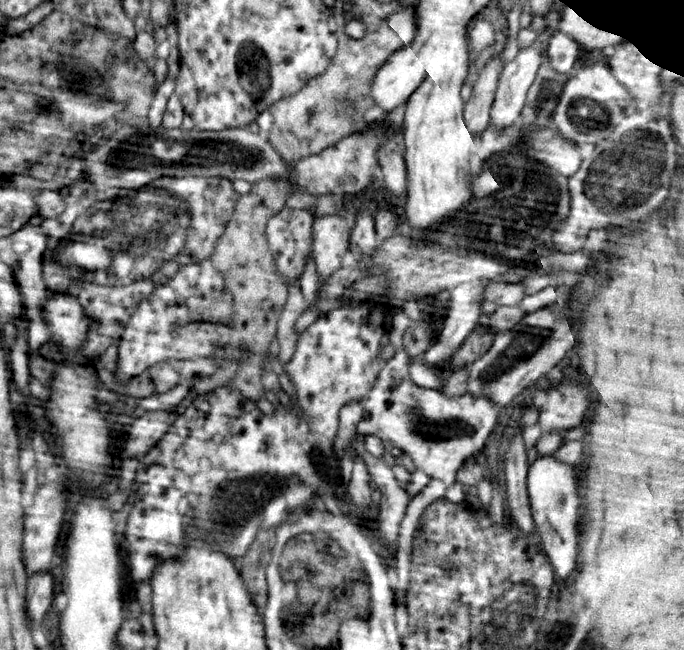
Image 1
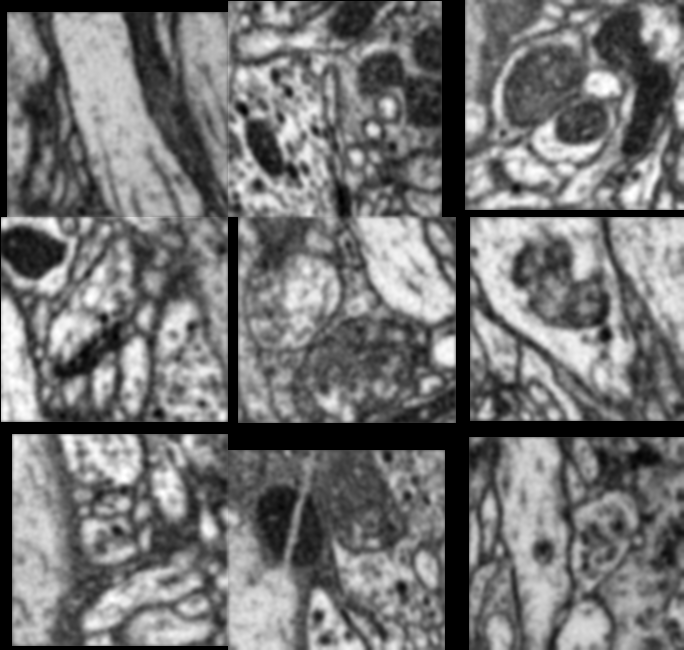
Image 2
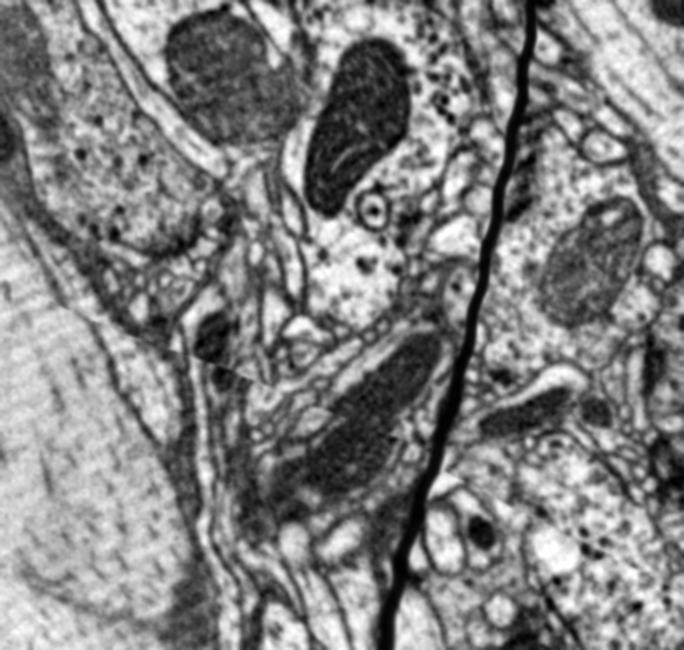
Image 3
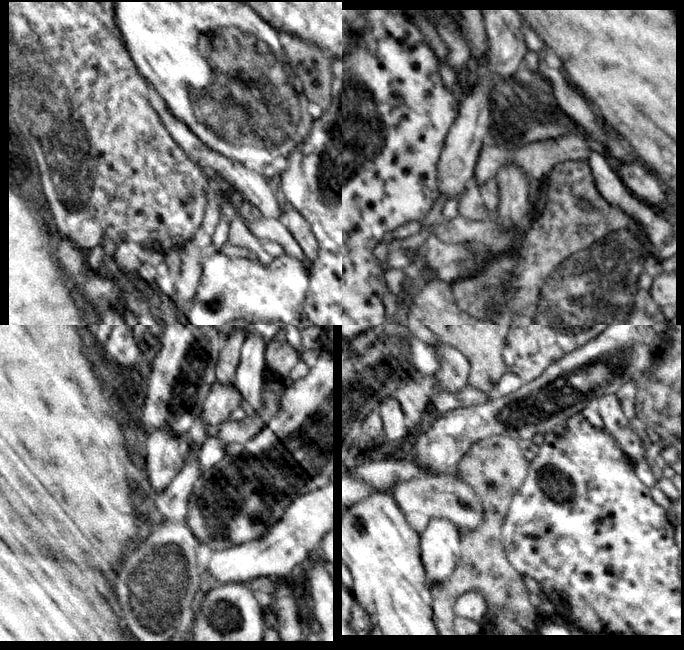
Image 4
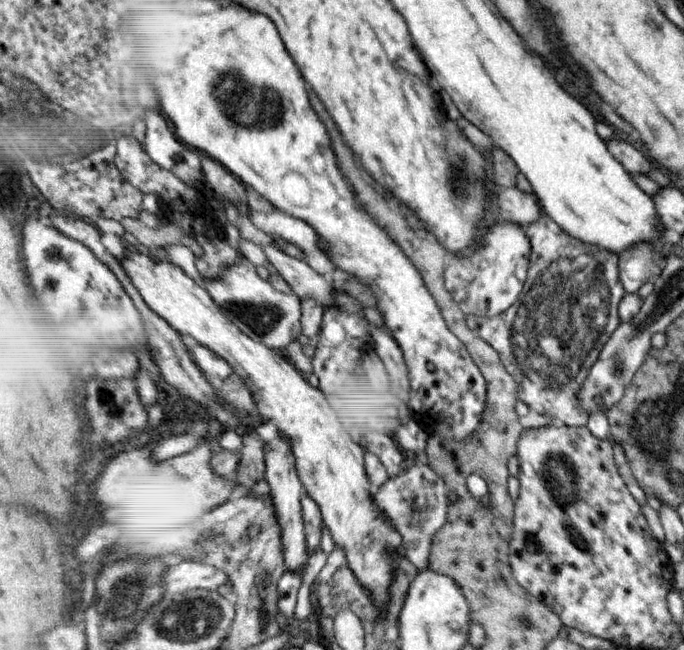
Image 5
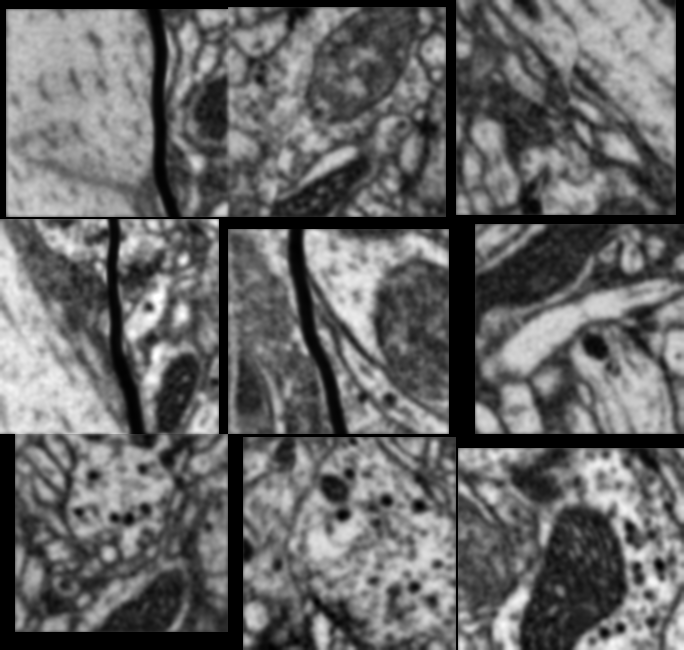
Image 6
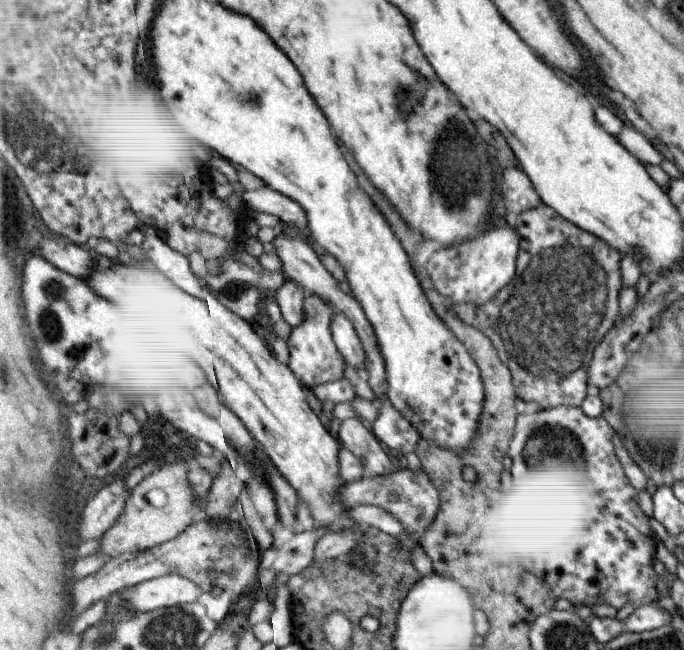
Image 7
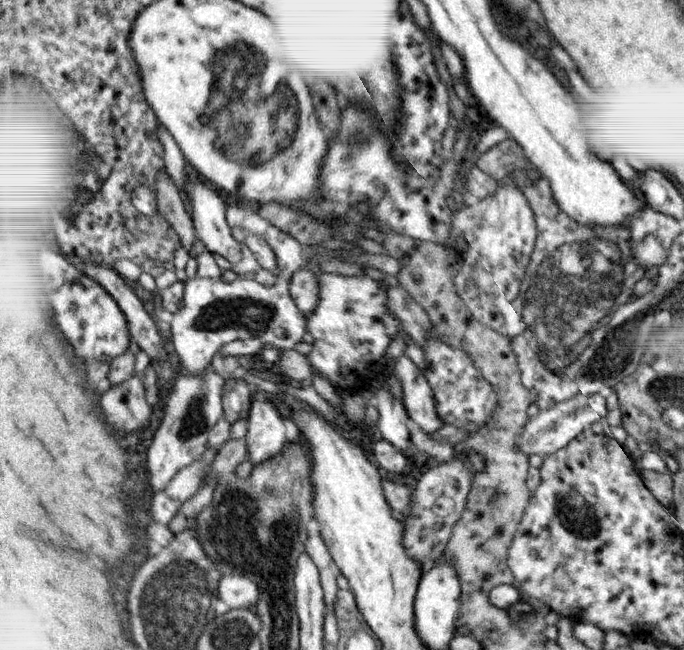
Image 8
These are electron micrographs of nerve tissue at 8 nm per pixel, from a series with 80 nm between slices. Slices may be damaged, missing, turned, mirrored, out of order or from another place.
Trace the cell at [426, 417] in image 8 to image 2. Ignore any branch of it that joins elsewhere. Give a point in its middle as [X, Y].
[136, 353]

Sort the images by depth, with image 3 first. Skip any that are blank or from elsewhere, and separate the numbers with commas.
3, 6, 4, 1, 8, 2, 5, 7

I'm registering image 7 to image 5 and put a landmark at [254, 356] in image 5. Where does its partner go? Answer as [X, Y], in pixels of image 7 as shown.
[228, 331]

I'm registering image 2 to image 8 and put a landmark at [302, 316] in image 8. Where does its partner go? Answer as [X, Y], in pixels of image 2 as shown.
[80, 269]

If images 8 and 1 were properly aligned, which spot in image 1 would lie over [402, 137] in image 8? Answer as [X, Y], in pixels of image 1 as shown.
[207, 449]

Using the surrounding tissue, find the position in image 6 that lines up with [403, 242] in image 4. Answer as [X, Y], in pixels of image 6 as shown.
[186, 451]

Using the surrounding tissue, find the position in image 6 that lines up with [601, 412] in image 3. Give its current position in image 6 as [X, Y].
[377, 195]

